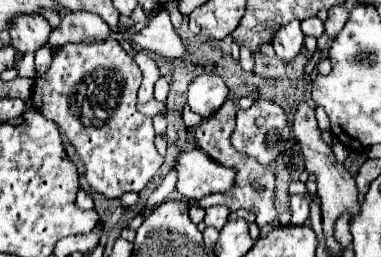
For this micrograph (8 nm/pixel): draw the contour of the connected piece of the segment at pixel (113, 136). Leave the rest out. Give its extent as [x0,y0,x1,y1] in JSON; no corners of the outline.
[32,39,164,199]

